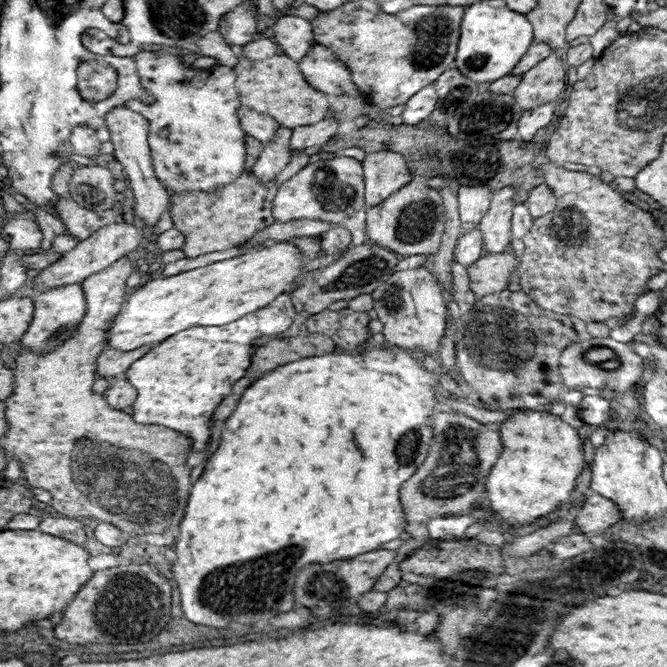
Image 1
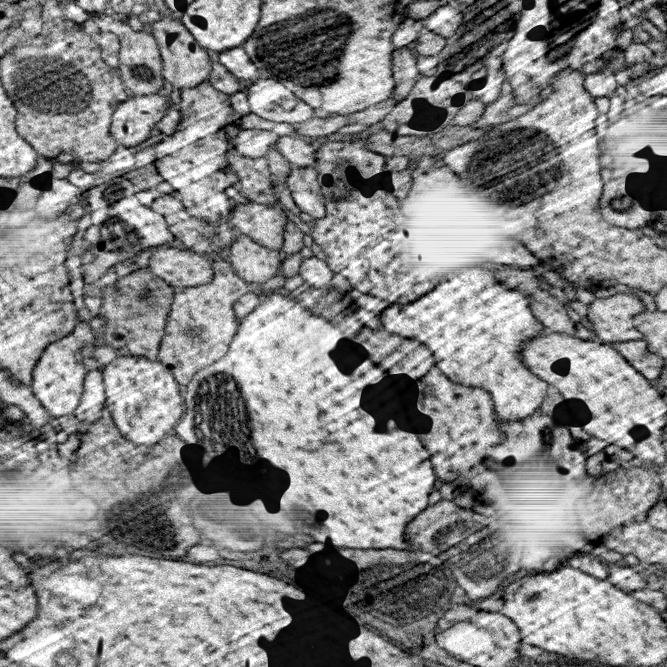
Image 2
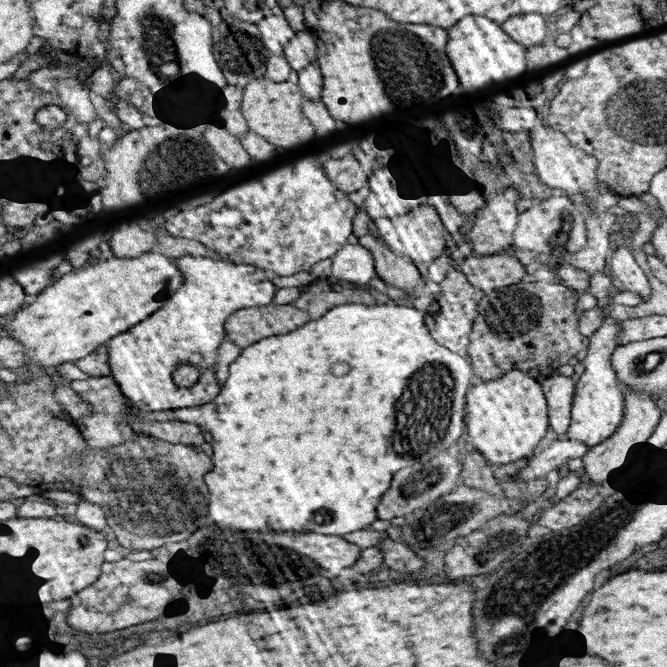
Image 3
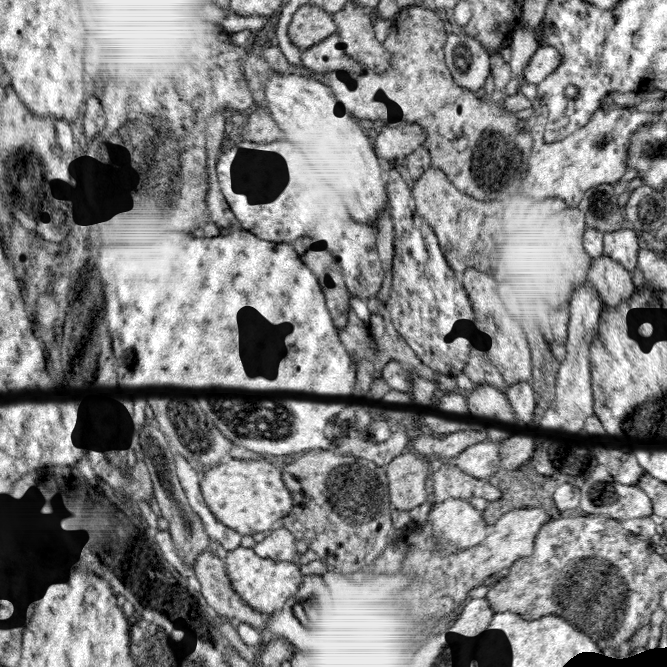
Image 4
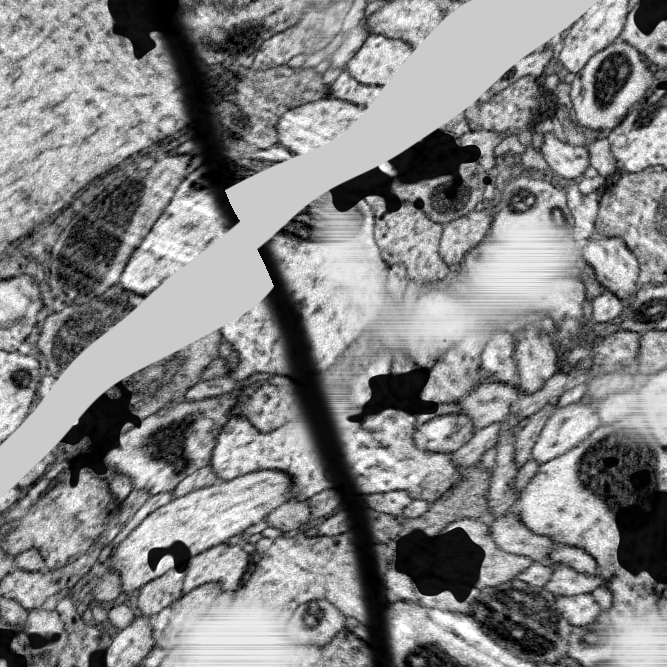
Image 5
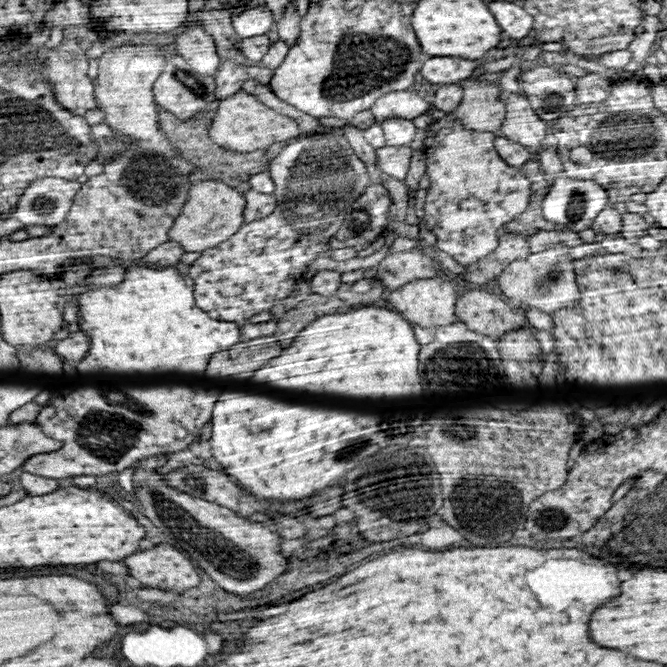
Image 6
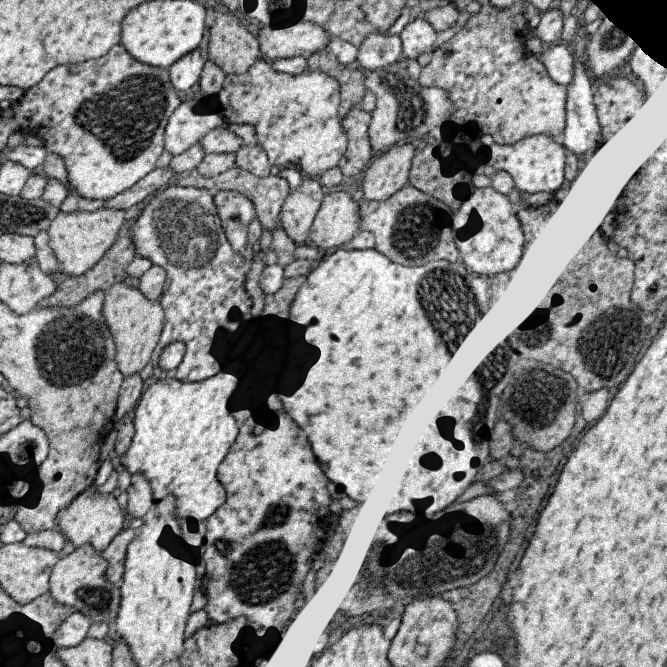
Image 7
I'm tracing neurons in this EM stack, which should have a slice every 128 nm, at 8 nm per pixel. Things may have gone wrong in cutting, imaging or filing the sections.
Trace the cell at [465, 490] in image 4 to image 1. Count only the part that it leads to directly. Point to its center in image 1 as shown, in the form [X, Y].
[496, 221]

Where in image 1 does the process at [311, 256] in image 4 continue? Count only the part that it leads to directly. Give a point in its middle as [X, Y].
[275, 353]

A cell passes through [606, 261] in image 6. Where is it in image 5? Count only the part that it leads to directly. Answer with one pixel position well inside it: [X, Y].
[516, 108]

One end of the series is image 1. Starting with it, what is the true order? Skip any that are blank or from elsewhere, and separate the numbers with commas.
1, 4, 3, 5, 2, 7, 6

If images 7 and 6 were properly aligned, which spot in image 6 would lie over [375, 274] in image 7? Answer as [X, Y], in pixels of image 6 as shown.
[403, 365]

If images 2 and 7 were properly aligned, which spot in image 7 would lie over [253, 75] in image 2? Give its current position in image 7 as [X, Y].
[185, 94]

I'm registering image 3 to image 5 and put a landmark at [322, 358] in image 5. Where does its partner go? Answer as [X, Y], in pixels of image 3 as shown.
[331, 312]

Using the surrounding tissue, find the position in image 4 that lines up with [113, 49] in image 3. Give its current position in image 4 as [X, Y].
[610, 92]

